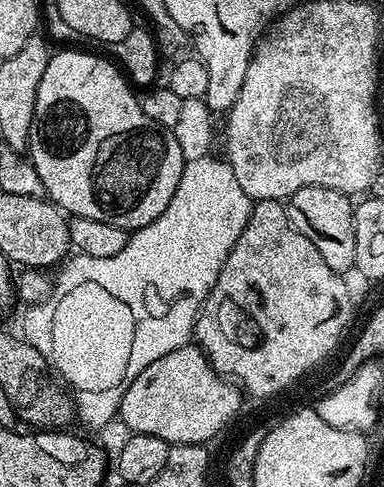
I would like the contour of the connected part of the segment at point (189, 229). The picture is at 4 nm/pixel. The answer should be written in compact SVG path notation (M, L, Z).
M208 154L196 160L188 160L184 163L181 182L177 182L177 190L173 194L169 206L165 206L163 213L153 222L149 222L149 226L134 229L128 235L125 250L113 254L113 258L89 258L75 254L58 269L58 271L60 270L59 277L54 277L53 287L47 299L30 305L26 311L28 318L39 327L39 340L37 339L39 352L46 358L48 365L54 371L56 368L71 383L72 389L70 388L70 391L73 393L73 408L77 413L77 420L88 424L91 428L103 428L111 419L114 421L119 415L121 398L125 394L125 390L129 390L133 378L137 378L137 374L141 374L141 370L145 370L145 366L157 362L157 358L165 358L165 354L178 348L184 348L189 343L195 330L195 320L199 316L199 310L207 301L207 295L213 290L213 286L217 282L217 274L221 274L221 266L225 266L225 258L229 254L229 250L233 250L237 238L241 238L241 230L245 230L245 226L249 222L252 207L251 197L245 194L245 190L241 190L241 186L226 159L219 157L218 160L215 154Z

